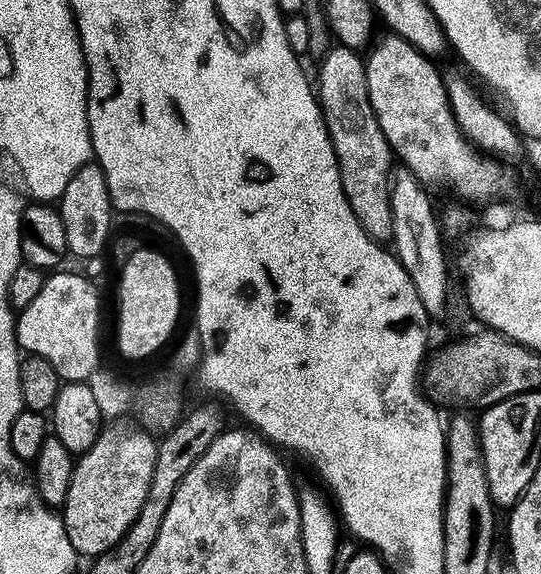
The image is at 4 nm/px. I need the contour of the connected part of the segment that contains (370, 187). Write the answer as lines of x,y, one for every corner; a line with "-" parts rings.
338,44
320,58
321,70
315,77
315,96
321,106
321,115
337,156
341,186
353,214
374,239
390,236
392,207
390,205
391,168
395,154
390,149
377,117
371,107
367,91
367,75
362,54

